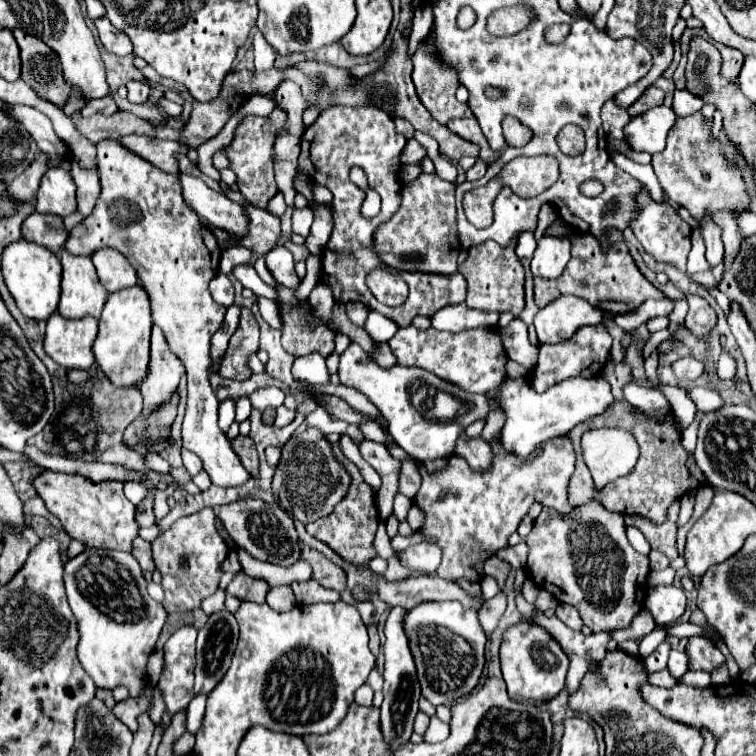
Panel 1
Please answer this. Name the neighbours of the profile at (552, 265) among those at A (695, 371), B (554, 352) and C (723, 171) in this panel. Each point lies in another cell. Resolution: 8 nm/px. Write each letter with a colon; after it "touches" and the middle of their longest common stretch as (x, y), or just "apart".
A: apart
B: apart
C: apart

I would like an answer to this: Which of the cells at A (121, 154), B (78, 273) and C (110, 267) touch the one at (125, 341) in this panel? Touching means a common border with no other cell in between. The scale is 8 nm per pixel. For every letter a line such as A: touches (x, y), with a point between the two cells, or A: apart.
A: touches (148, 301)
B: touches (103, 306)
C: touches (122, 289)

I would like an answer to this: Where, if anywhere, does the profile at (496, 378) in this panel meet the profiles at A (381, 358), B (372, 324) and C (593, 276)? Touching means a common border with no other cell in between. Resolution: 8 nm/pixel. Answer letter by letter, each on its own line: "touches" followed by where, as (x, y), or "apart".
A: touches (392, 352)
B: touches (393, 335)
C: apart

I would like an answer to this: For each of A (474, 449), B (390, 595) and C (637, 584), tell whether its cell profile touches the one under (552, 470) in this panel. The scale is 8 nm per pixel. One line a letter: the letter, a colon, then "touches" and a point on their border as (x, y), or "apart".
A: touches (470, 466)
B: touches (444, 578)
C: touches (559, 511)

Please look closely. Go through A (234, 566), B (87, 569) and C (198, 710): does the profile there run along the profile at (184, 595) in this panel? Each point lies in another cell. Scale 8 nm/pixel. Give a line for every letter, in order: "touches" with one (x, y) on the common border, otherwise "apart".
A: touches (222, 562)
B: touches (164, 608)
C: apart

